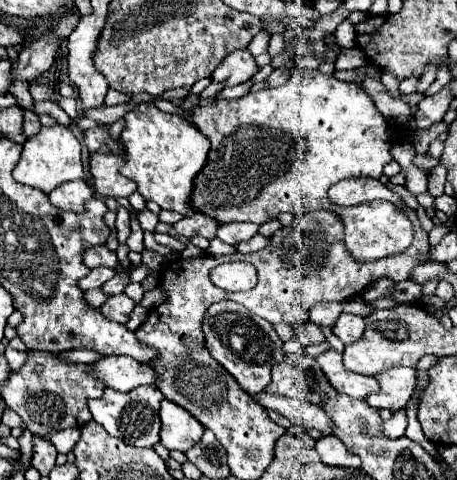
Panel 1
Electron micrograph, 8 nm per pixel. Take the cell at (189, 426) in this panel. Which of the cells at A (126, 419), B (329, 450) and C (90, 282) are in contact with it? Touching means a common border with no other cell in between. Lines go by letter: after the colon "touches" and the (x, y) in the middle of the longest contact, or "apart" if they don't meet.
A: touches (160, 419)
B: apart
C: apart

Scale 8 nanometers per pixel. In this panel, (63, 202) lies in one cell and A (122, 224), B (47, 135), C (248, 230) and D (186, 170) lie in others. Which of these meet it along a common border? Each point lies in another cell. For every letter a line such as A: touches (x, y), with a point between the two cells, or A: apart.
A: apart
B: touches (65, 183)
C: apart
D: apart

